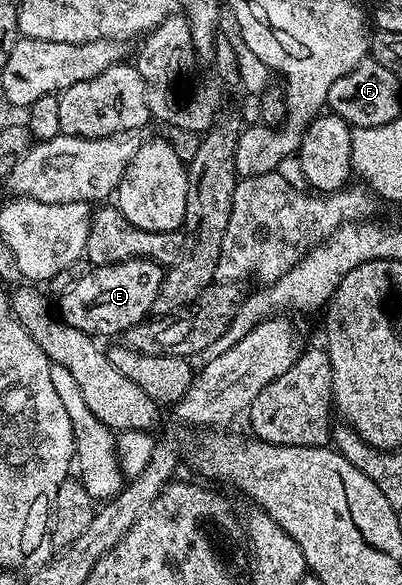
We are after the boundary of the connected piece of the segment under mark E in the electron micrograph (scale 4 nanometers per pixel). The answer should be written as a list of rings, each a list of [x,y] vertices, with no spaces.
[[[121,260],[119,264],[100,264],[91,267],[89,270],[83,271],[82,277],[72,286],[72,290],[68,290],[60,298],[60,304],[62,304],[62,312],[60,308],[60,318],[68,326],[72,326],[76,330],[80,330],[84,334],[93,336],[95,338],[103,338],[102,336],[114,336],[117,334],[125,334],[132,326],[141,324],[143,320],[147,319],[151,315],[154,303],[158,297],[158,291],[162,285],[162,278],[164,275],[163,265],[155,264],[152,260]]]

